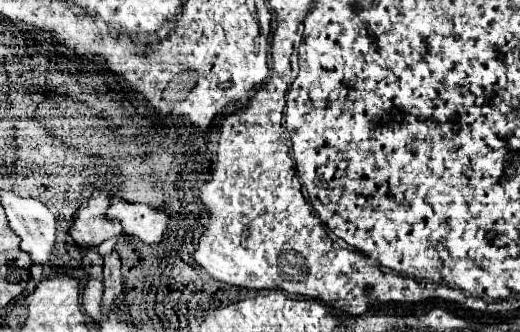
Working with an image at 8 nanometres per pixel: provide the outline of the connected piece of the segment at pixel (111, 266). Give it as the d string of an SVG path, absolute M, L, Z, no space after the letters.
M116 251L104 255L104 301L102 311L108 313L114 297L122 293L122 275L120 275L120 255Z

